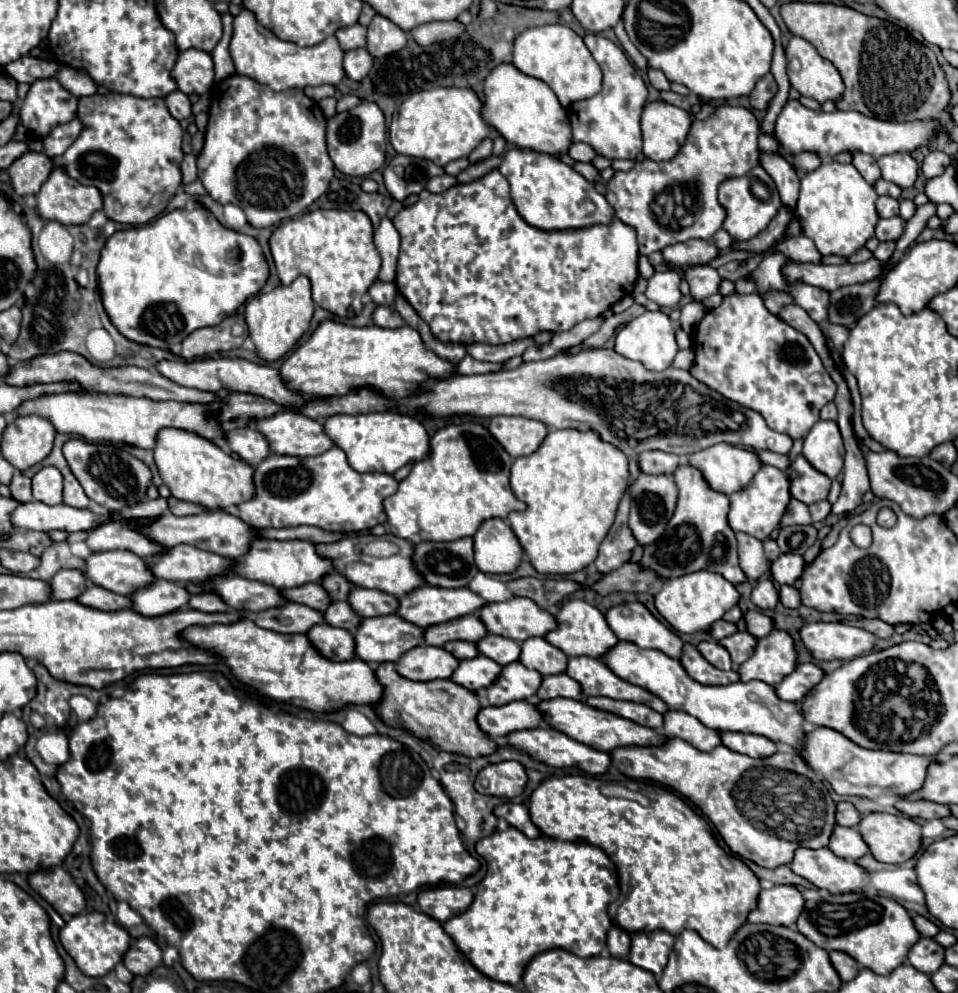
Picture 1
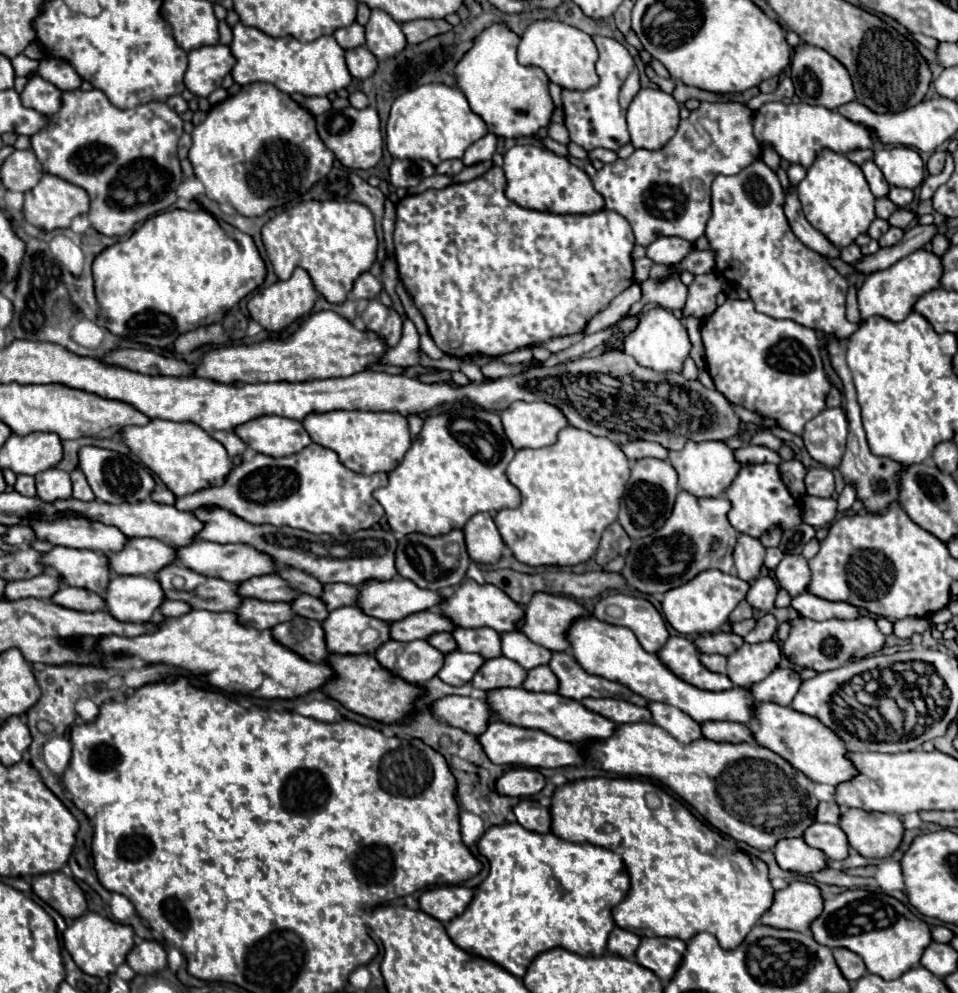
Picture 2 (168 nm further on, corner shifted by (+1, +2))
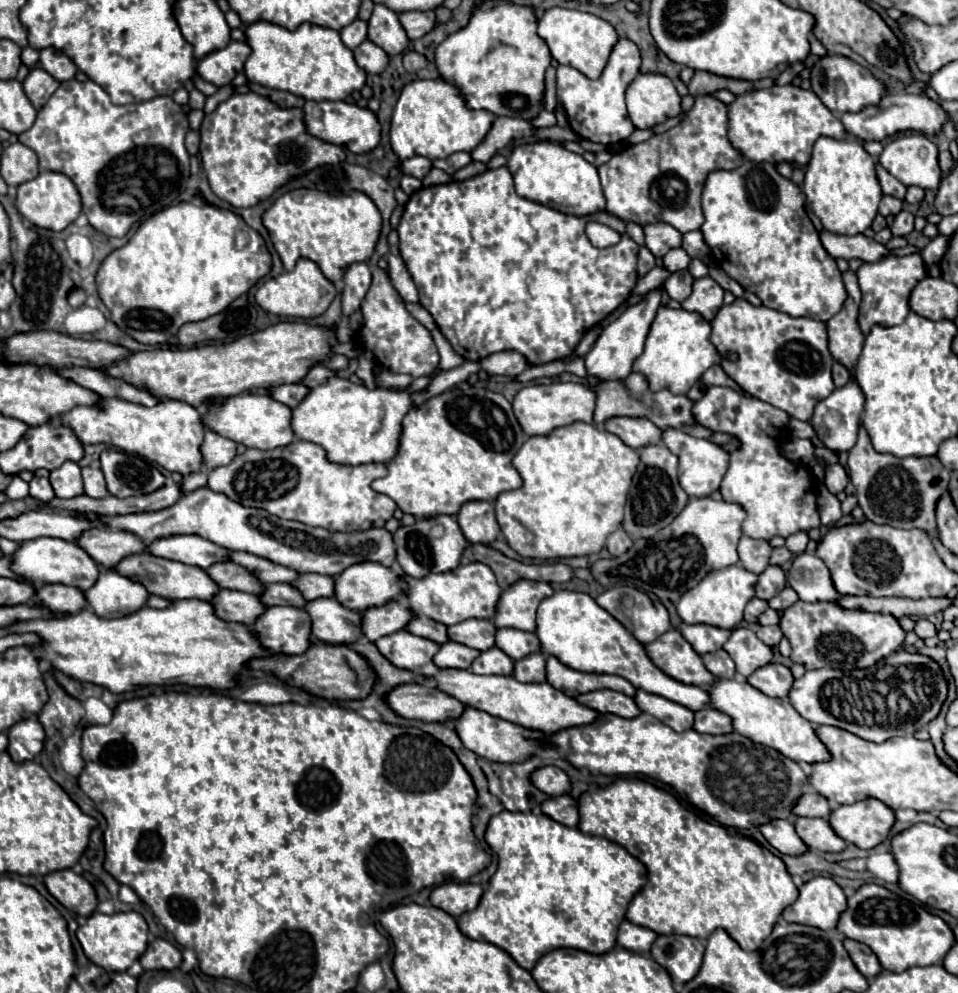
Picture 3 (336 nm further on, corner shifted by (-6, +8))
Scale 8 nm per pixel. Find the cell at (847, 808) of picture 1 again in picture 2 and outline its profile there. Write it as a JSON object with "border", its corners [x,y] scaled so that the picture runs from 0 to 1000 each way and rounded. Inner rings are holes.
{"border":[[[870,806],[867,808],[855,808],[853,818],[851,818],[853,828],[876,830],[876,822],[878,822],[878,814],[874,814],[874,810],[870,810]]]}

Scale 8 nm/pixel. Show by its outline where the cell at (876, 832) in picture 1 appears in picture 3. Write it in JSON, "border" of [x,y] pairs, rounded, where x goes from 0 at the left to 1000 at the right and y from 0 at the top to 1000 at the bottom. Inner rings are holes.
{"border":[[[904,804],[887,812],[875,812],[866,820],[871,838],[896,854],[912,854],[923,848],[933,828],[933,818],[914,804]]]}

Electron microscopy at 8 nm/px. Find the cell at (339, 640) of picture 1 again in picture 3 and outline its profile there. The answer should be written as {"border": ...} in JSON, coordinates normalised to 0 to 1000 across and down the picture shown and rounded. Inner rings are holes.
{"border":[[[278,612],[278,616],[267,624],[263,634],[269,638],[273,651],[288,659],[317,659],[317,655],[326,651],[326,626],[322,626],[322,618],[317,618],[317,612]]]}

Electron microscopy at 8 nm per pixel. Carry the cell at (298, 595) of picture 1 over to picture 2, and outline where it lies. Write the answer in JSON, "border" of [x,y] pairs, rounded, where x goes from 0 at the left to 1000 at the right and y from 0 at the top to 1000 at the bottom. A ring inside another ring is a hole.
{"border":[[[275,578],[275,580],[264,580],[260,584],[249,586],[247,598],[252,602],[302,606],[312,596],[306,596],[306,592],[297,592],[297,584],[293,584],[289,578]]]}

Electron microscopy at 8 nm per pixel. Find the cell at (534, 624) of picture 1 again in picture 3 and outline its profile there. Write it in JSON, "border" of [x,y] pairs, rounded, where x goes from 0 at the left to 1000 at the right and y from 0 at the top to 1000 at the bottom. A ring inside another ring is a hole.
{"border":[[[491,566],[484,570],[480,568],[476,574],[470,574],[463,578],[447,578],[445,582],[428,582],[424,578],[420,582],[426,588],[424,602],[430,616],[434,620],[438,618],[455,626],[463,626],[466,630],[472,630],[489,622],[511,624],[514,618],[518,618],[518,606],[522,604],[522,598],[524,598],[514,574],[509,574],[509,570],[501,566]]]}

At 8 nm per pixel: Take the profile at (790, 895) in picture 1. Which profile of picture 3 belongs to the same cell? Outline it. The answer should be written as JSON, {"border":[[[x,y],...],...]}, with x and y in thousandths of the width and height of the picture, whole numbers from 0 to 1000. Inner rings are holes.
{"border":[[[850,882],[837,890],[833,906],[816,916],[816,926],[868,937],[881,916],[883,902],[879,894],[864,882]]]}

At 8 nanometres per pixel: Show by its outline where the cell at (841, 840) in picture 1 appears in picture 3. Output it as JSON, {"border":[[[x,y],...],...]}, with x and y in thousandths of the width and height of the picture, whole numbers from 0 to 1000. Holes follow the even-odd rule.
{"border":[[[831,824],[829,832],[846,856],[879,858],[883,854],[883,848],[868,836],[862,824]]]}

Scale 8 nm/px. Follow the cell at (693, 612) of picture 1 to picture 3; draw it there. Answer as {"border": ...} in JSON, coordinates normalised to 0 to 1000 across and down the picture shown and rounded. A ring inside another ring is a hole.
{"border":[[[772,568],[758,570],[756,574],[743,574],[743,578],[733,582],[722,594],[710,600],[710,606],[706,608],[708,620],[716,628],[741,628],[741,630],[766,634],[775,624],[777,610],[781,608],[781,604],[787,602],[789,586],[791,586],[791,580]]]}

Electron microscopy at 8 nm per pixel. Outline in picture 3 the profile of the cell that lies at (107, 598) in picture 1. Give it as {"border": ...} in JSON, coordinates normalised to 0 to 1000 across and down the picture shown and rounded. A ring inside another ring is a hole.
{"border":[[[46,588],[38,596],[38,606],[48,608],[54,616],[73,616],[88,614],[92,606],[88,606],[88,596],[79,594],[79,590],[63,590],[63,588]]]}

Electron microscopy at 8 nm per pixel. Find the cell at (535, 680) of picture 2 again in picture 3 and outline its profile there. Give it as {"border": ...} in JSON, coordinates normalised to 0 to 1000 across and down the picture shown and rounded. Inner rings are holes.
{"border":[[[553,659],[551,663],[545,663],[537,669],[537,683],[541,687],[568,687],[568,667],[570,663],[566,659]]]}

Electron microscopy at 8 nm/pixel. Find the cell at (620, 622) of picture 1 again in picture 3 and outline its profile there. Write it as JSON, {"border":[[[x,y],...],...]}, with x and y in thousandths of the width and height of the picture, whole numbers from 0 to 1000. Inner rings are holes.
{"border":[[[643,590],[622,602],[622,606],[651,628],[670,649],[683,647],[701,632],[697,614],[676,598],[660,590]]]}

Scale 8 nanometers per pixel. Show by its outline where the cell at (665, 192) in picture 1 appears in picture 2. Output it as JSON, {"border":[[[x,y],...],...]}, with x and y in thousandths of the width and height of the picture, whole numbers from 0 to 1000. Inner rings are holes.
{"border":[[[732,103],[728,111],[721,111],[721,117],[717,121],[711,121],[705,137],[692,149],[667,149],[652,161],[646,159],[640,165],[632,165],[619,177],[619,187],[629,197],[632,209],[648,216],[659,226],[665,246],[675,248],[686,238],[709,238],[713,242],[725,244],[734,238],[736,226],[740,222],[740,193],[744,179],[748,175],[769,175],[773,173],[773,169],[782,167],[794,157],[794,147],[786,137],[784,117],[786,113],[776,105]]]}

